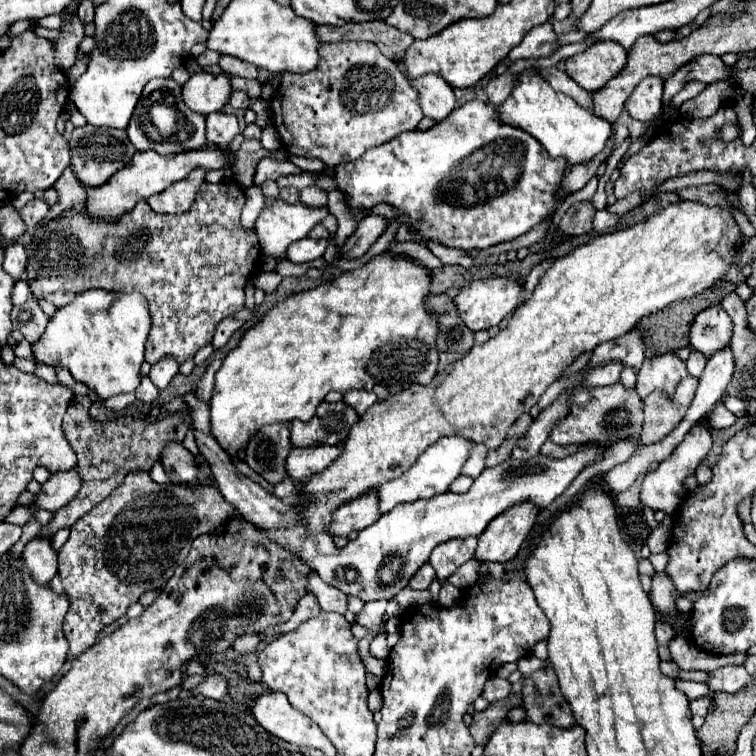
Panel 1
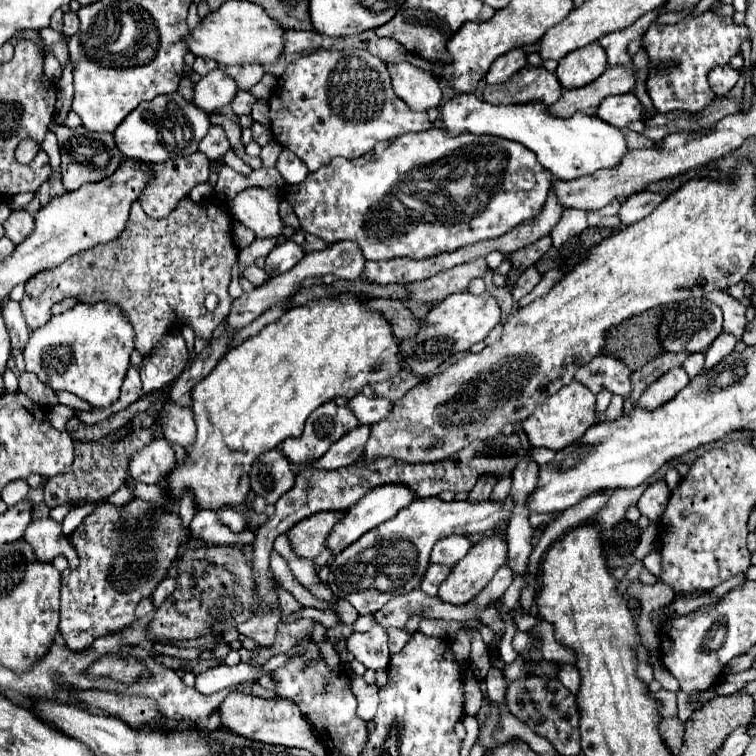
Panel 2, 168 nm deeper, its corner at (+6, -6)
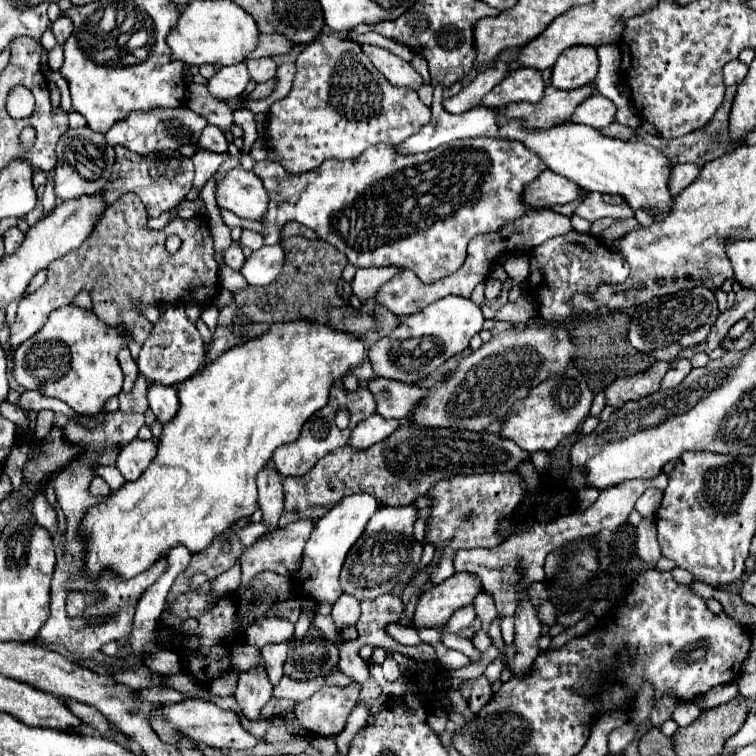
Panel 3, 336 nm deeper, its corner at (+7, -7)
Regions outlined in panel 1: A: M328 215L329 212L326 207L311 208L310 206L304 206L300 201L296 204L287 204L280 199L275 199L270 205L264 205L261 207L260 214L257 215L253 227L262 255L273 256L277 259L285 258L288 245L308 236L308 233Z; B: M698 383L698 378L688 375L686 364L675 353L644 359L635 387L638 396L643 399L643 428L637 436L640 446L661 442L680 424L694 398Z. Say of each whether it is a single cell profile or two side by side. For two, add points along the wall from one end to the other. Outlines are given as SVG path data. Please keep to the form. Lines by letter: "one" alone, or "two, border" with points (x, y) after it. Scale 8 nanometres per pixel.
A: one
B: two, border (687, 375), (675, 386), (674, 391), (670, 394), (661, 389), (656, 389), (643, 399)

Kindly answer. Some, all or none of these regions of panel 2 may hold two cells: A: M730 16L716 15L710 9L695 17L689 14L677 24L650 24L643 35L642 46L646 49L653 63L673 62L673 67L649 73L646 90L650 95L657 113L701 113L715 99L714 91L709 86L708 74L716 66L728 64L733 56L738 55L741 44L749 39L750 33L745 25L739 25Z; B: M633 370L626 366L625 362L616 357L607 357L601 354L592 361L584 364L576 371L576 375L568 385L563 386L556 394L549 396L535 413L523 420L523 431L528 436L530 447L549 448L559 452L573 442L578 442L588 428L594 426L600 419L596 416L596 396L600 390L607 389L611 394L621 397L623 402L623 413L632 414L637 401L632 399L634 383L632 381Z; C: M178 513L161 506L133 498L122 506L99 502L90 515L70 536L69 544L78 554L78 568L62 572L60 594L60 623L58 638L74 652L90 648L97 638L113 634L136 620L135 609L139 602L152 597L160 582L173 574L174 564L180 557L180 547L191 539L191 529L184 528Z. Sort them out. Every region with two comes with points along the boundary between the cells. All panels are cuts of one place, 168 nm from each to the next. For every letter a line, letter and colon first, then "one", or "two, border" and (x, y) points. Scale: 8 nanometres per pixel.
A: one
B: two, border (573, 379), (583, 384), (594, 395)
C: one

